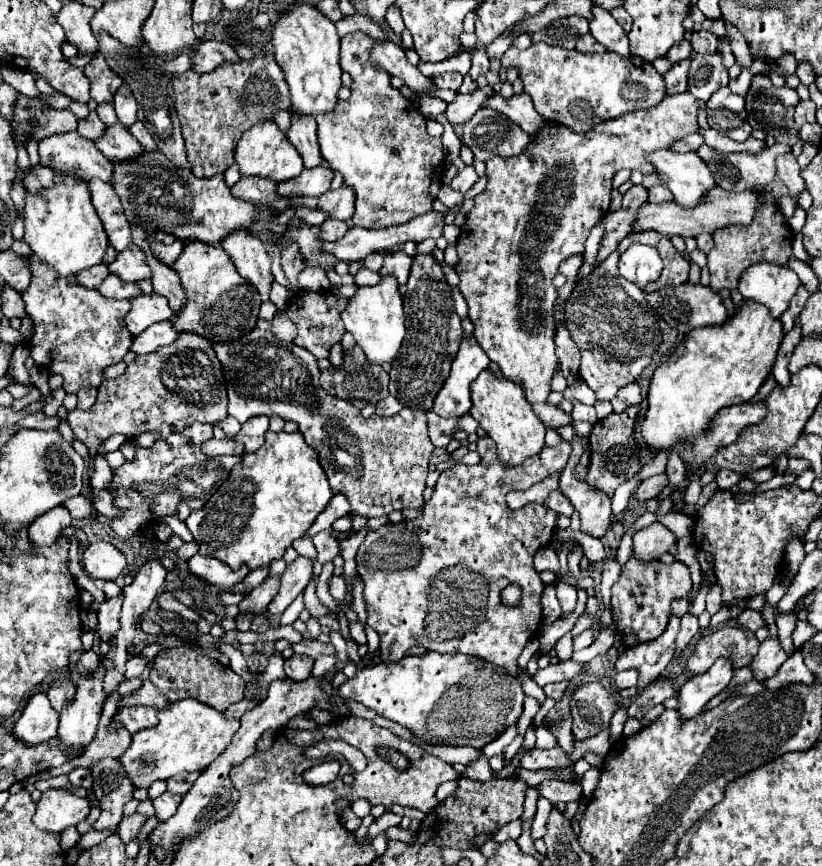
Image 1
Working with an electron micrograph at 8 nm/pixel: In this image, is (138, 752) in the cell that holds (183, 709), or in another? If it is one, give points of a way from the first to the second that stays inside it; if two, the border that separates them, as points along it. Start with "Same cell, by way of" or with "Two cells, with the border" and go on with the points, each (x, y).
Same cell, by way of (145, 746)

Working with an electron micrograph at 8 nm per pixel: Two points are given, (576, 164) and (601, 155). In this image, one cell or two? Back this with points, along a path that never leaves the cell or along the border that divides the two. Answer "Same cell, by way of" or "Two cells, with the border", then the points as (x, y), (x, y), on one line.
Same cell, by way of (597, 148)

